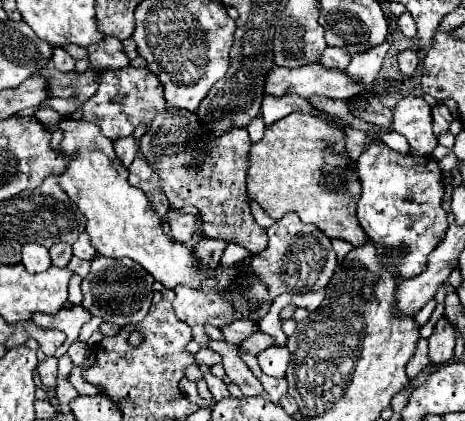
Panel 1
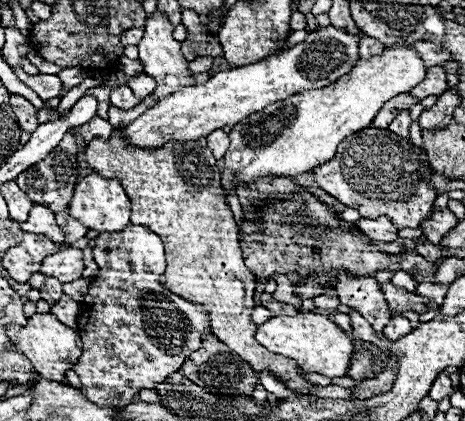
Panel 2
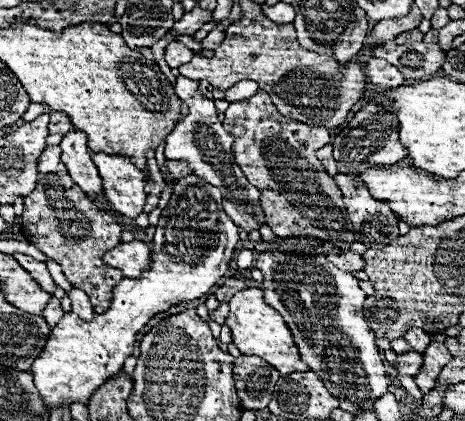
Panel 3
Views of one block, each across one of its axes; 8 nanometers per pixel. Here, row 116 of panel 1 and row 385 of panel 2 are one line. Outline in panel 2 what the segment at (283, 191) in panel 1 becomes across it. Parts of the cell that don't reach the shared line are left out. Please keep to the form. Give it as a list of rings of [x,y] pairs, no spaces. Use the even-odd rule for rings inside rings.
[[[116,128],[110,140],[94,138],[86,148],[86,158],[92,170],[96,170],[104,178],[116,178],[130,202],[132,202],[132,216],[130,222],[138,226],[150,228],[154,234],[158,234],[166,246],[166,272],[160,278],[160,284],[168,288],[170,292],[202,306],[208,312],[208,324],[212,334],[224,342],[228,348],[232,348],[242,360],[246,360],[254,372],[270,372],[280,382],[286,384],[286,388],[300,392],[302,396],[310,396],[310,390],[316,386],[314,382],[304,378],[304,372],[300,366],[286,356],[268,352],[262,344],[256,342],[256,324],[252,322],[252,310],[254,310],[254,290],[256,290],[256,276],[244,266],[242,250],[240,250],[240,234],[236,220],[232,216],[230,206],[224,200],[224,188],[220,182],[220,168],[216,164],[216,158],[208,148],[202,148],[198,142],[184,142],[184,144],[164,144],[164,148],[156,150],[140,150],[126,144],[122,138],[124,128]]]

